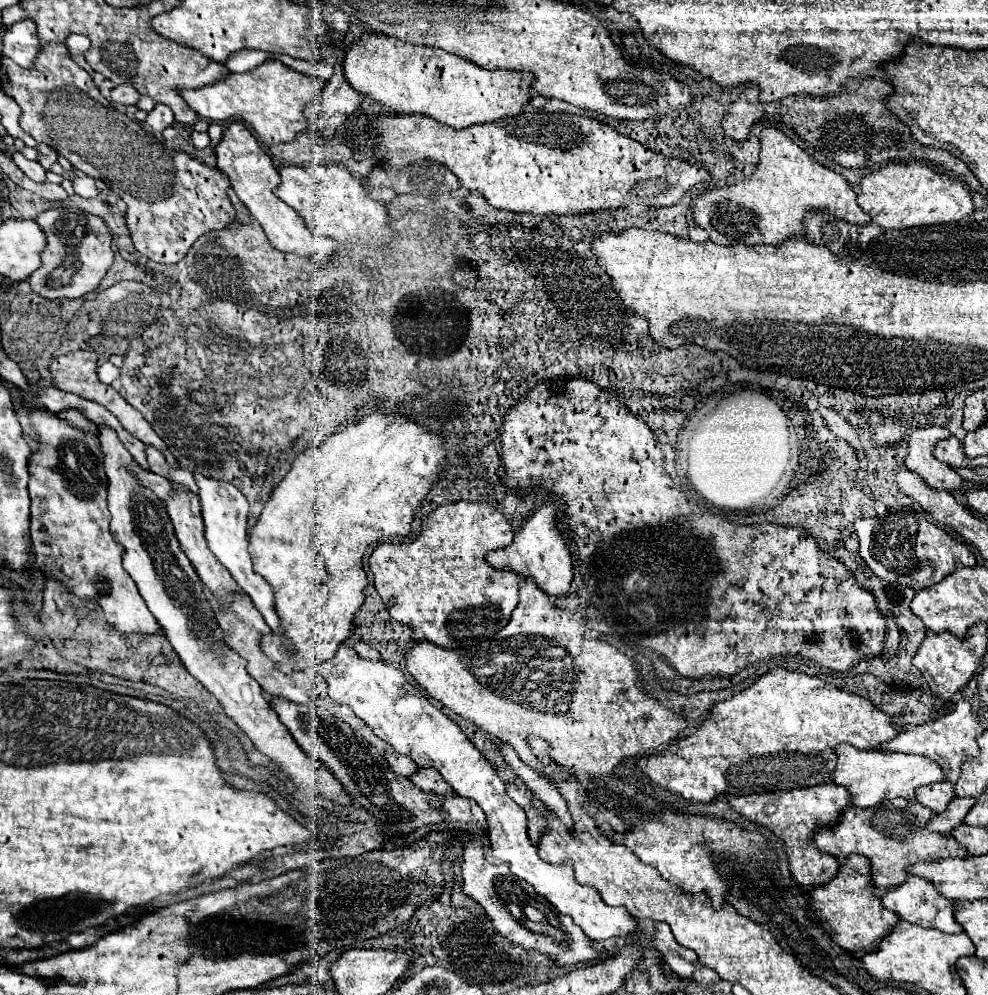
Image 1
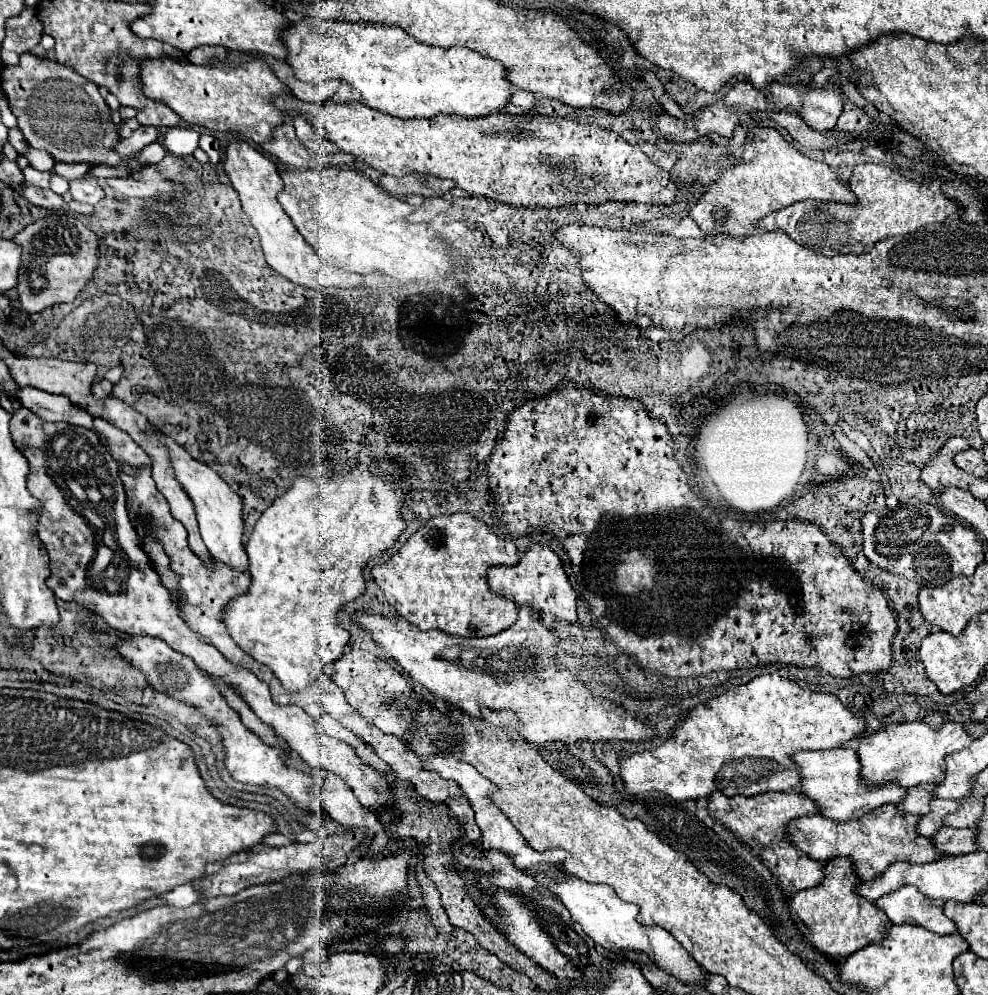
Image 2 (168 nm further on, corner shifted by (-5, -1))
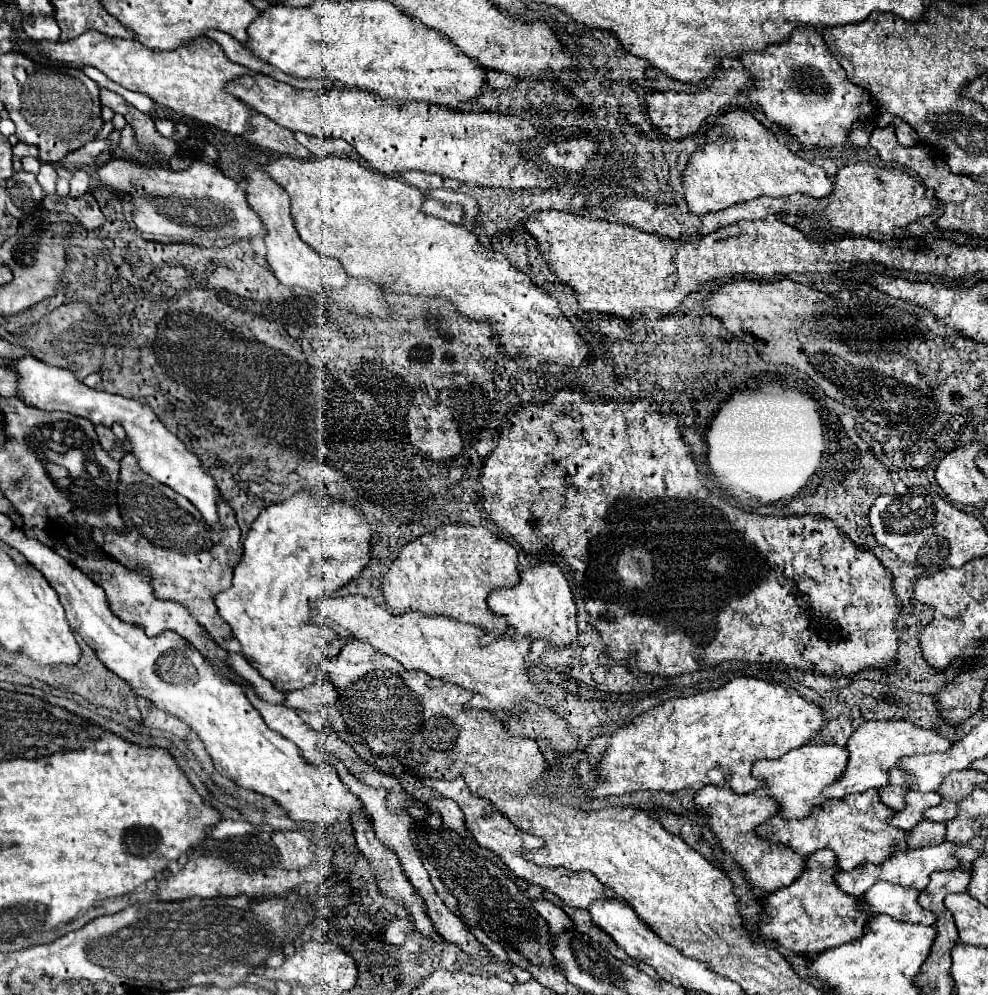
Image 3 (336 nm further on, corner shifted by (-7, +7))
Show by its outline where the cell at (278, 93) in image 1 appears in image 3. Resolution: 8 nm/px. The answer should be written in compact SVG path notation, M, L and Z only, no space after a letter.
M87 30L81 36L67 42L37 40L35 44L43 58L69 62L69 64L75 64L77 68L83 68L83 66L97 68L107 78L121 84L123 88L147 94L159 106L171 108L177 114L211 124L235 136L241 136L247 132L247 120L253 114L251 108L247 108L247 104L243 104L241 100L235 100L235 96L227 96L223 88L229 80L243 74L255 74L255 72L231 62L223 54L221 46L209 38L195 38L191 44L179 46L177 50L169 50L169 52L149 50L135 40L111 38L97 30Z

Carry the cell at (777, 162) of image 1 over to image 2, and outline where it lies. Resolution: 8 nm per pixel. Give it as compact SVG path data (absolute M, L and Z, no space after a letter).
M755 128L753 142L753 162L723 170L719 178L701 196L701 200L691 208L691 218L705 234L745 238L759 230L759 220L767 214L809 198L823 202L857 204L855 194L847 186L843 186L839 176L827 164L803 156L779 134L779 130Z

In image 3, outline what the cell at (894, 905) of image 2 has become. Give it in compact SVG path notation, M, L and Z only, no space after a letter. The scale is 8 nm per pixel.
M891 882L873 884L863 896L863 908L871 914L887 914L901 922L933 926L935 914L927 912L917 902L919 892L913 888L899 888Z

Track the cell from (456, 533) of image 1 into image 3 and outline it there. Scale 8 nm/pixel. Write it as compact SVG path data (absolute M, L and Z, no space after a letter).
M443 524L443 528L437 528L433 534L421 536L419 540L415 542L411 540L411 544L405 544L403 552L399 552L399 556L395 558L395 562L391 564L381 582L387 606L395 616L409 610L419 610L425 614L441 614L455 620L463 620L467 624L481 628L485 634L503 634L507 624L503 624L503 618L497 618L489 612L487 596L497 588L519 584L517 550L509 542L495 538L487 528Z

